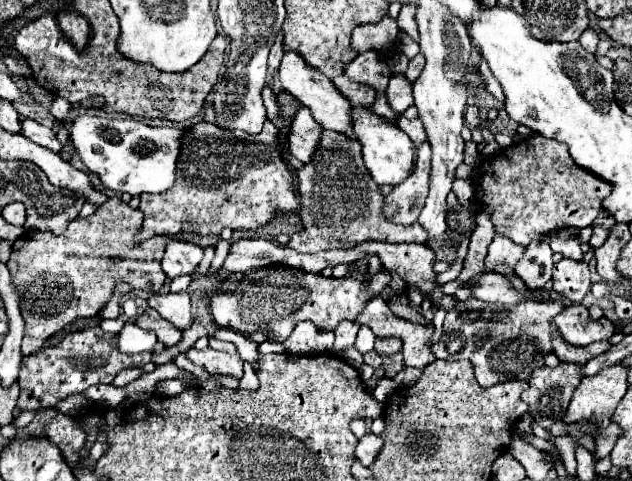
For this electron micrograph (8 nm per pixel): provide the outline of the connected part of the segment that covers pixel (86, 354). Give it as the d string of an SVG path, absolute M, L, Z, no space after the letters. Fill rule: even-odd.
M100 327L82 329L76 333L70 333L62 339L56 347L42 349L40 355L30 355L22 359L22 369L18 377L20 385L20 397L18 397L18 409L20 411L40 411L56 405L70 393L84 393L88 387L98 383L112 383L116 373L128 367L142 367L150 361L152 353L136 353L126 355L118 349L118 335L106 333Z

